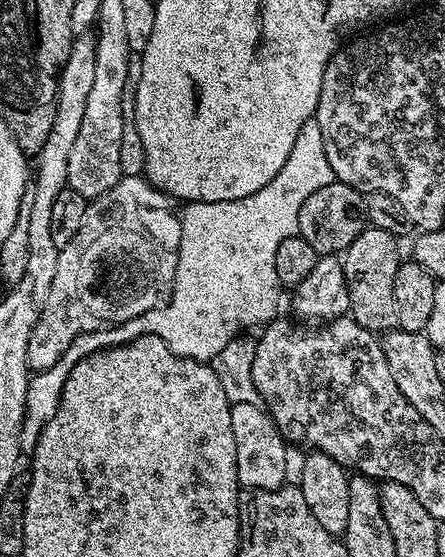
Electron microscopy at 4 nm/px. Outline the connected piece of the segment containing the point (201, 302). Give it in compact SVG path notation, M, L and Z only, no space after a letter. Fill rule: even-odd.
M313 120L304 124L304 128L300 128L300 136L296 136L296 144L292 144L292 152L288 152L288 160L284 160L284 168L280 168L280 172L276 172L276 176L272 176L272 180L268 180L268 184L264 184L264 188L260 188L260 192L252 192L252 196L244 196L240 200L220 200L219 202L188 202L181 207L180 217L182 219L182 235L180 236L180 248L178 249L178 271L176 272L176 280L174 281L174 292L170 295L170 301L164 306L157 306L155 310L144 312L140 316L136 316L127 322L121 322L119 326L107 326L100 330L93 330L87 334L76 336L76 340L72 340L72 344L68 344L68 352L64 352L64 356L60 356L60 360L56 360L56 364L52 364L52 368L35 373L30 380L28 388L28 396L26 397L26 418L22 421L22 431L18 437L18 449L23 455L33 455L36 444L40 440L40 432L42 427L46 425L46 421L51 418L62 401L62 385L68 380L68 376L76 364L80 364L80 360L84 360L90 354L97 354L100 350L105 350L112 346L124 346L127 342L136 340L145 334L155 334L160 336L160 340L164 340L164 344L168 344L168 348L172 348L174 354L179 354L181 358L191 358L197 362L209 363L220 352L220 348L224 348L224 344L228 344L234 338L239 337L243 332L250 332L253 326L257 328L265 327L267 324L279 317L280 310L278 305L282 302L282 294L284 287L278 282L276 276L276 248L280 248L280 244L284 240L295 237L298 234L298 213L304 204L304 200L308 200L308 196L312 196L312 192L316 192L320 188L324 188L328 183L335 181L332 172L332 164L328 164L328 156L324 156L324 136L320 136L320 124Z

